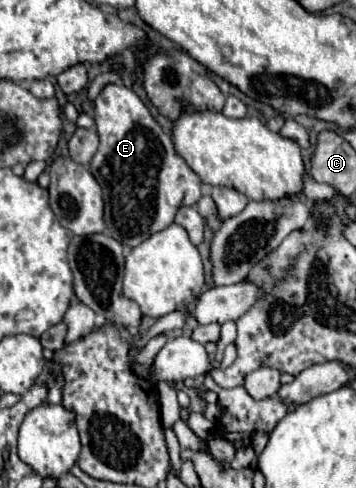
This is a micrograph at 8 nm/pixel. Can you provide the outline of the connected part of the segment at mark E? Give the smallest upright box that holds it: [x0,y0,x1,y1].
[89,84,201,248]

